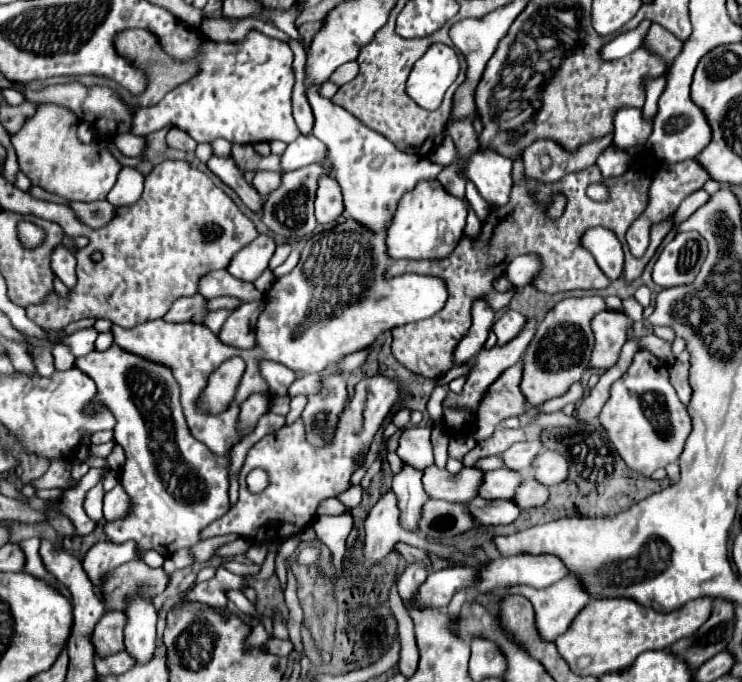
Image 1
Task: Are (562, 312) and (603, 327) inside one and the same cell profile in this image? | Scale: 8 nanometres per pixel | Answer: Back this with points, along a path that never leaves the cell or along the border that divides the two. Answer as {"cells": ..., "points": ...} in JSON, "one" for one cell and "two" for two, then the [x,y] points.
{"cells":"two","points":[[594,348],[595,336],[591,327],[592,320],[596,314],[607,309]]}

